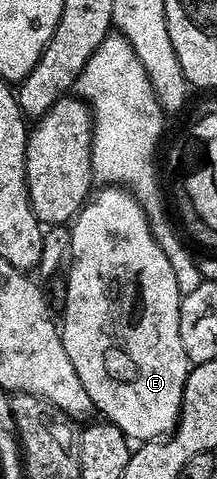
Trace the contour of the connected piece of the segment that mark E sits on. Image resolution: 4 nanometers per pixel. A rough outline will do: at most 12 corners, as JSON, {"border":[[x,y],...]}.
{"border":[[130,190],[69,226],[61,333],[96,411],[170,435],[189,369]]}

